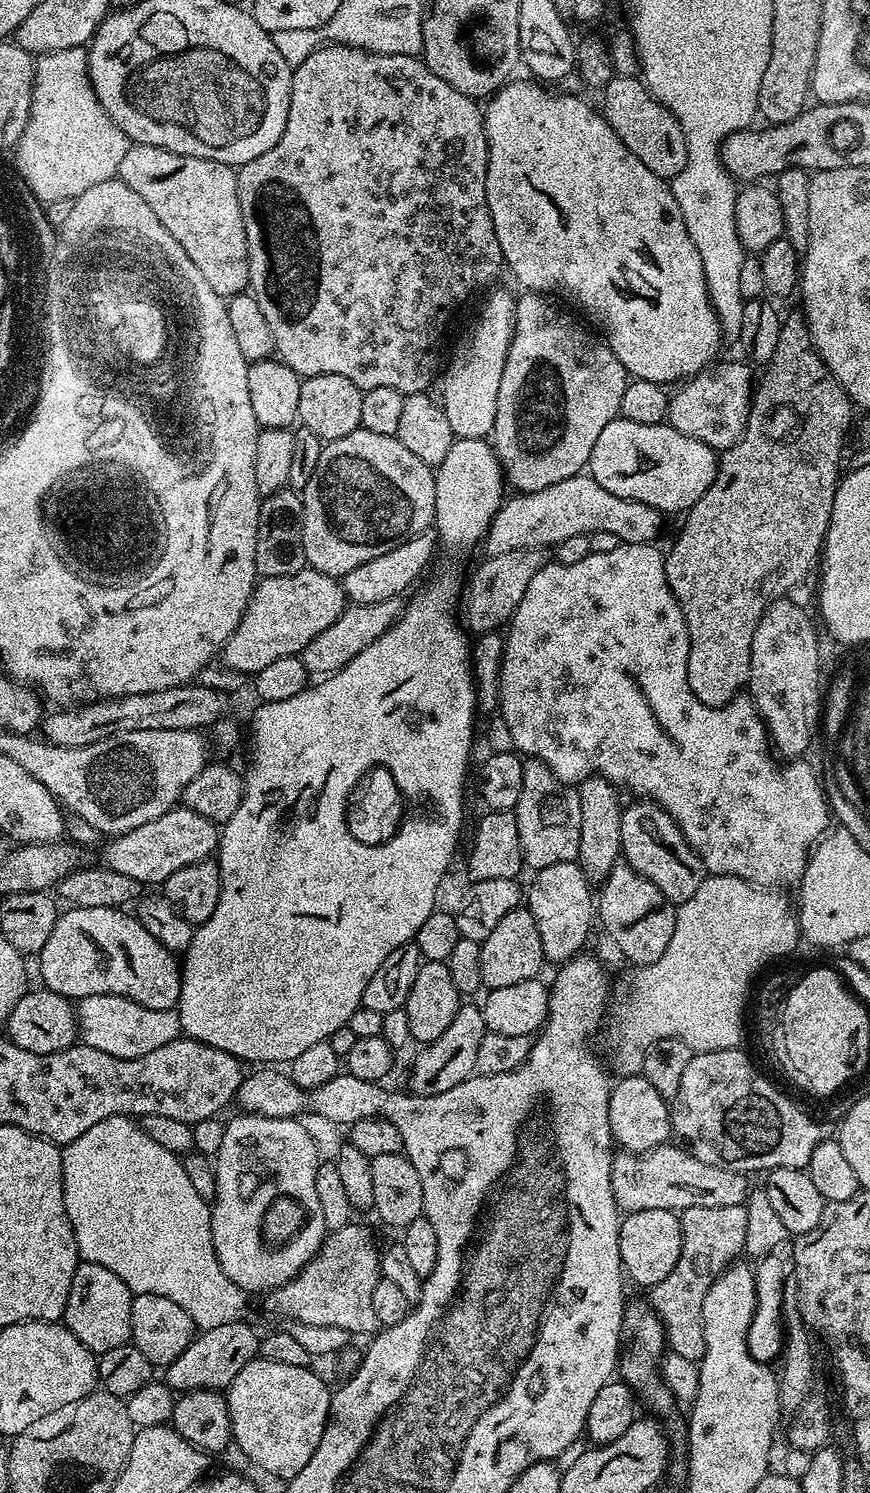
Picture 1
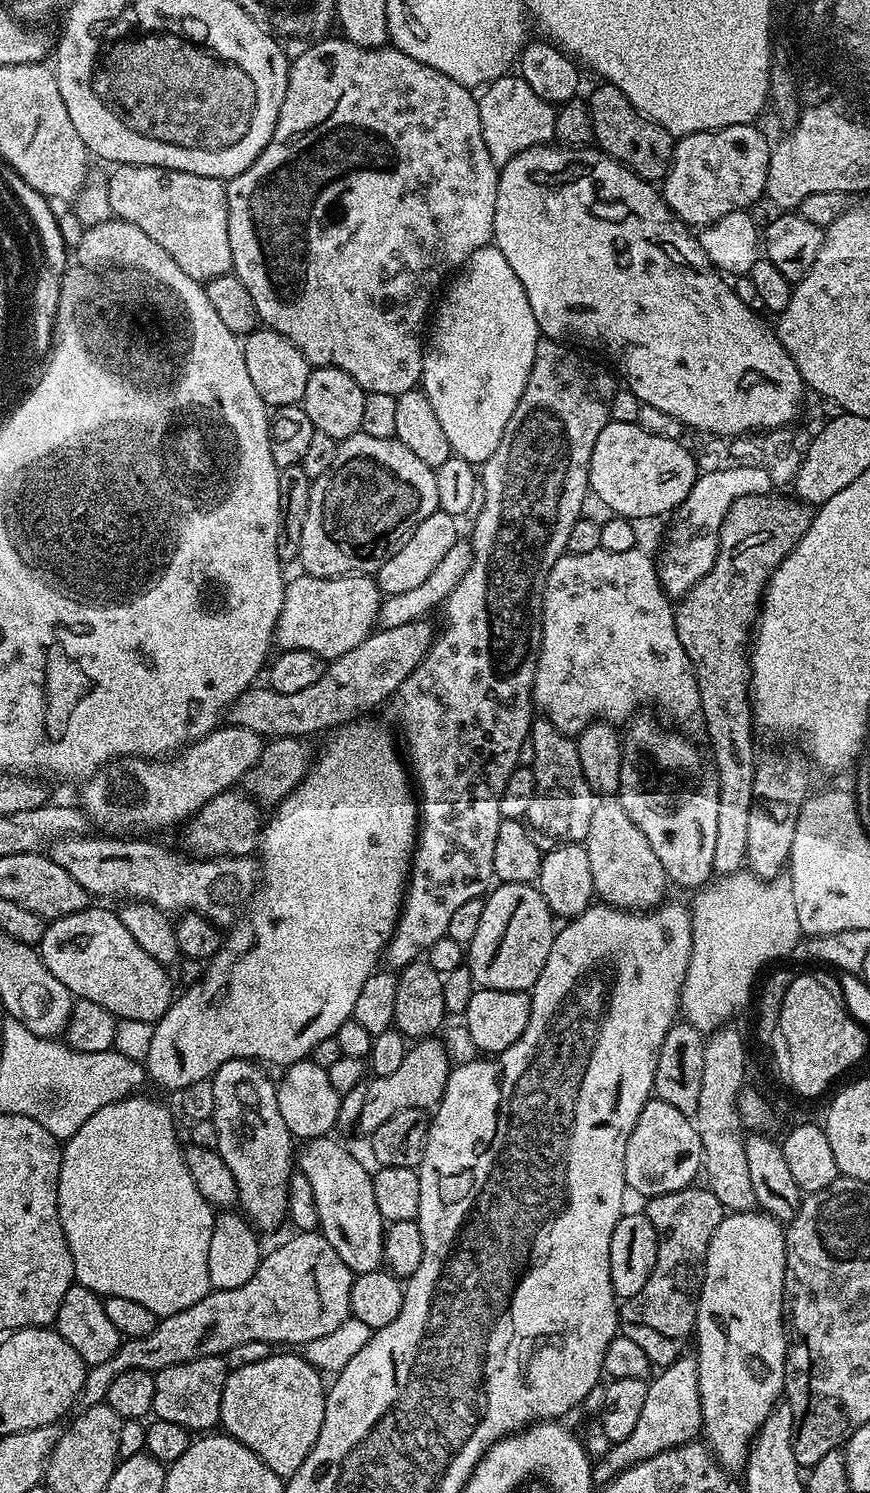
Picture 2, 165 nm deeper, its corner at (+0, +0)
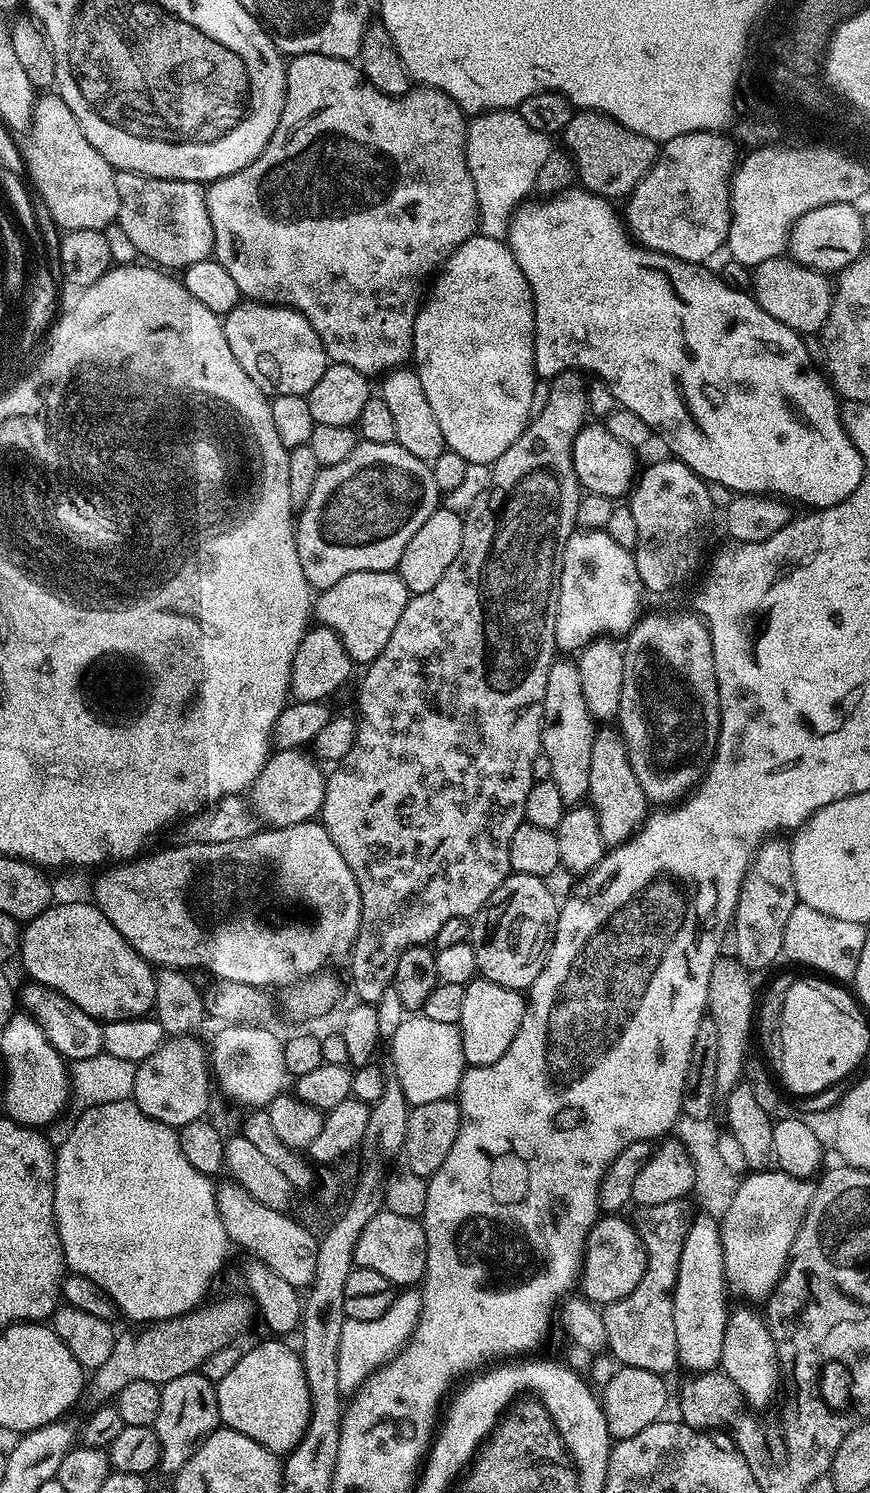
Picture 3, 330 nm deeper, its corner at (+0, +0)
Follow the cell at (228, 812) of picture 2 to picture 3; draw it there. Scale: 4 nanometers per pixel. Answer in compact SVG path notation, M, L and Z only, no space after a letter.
M294 748L273 751L254 778L250 787L250 808L255 819L264 823L261 825L285 828L319 817L326 776L323 771L320 773L321 765L313 759L307 760L304 754Z

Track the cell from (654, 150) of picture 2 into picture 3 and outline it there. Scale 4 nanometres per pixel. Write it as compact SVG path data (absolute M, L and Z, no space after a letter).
M591 110L573 111L562 133L563 143L576 162L576 174L583 187L609 198L627 197L638 182L652 169L658 155L657 141L634 130L626 130L611 116Z

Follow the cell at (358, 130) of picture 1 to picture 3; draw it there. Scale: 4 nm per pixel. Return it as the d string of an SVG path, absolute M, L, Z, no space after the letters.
M313 52L293 55L286 64L282 118L278 118L278 126L270 142L266 142L262 154L254 158L249 168L207 185L204 197L210 210L210 226L214 230L214 258L226 266L226 271L238 285L241 297L257 304L278 304L301 312L310 326L314 326L318 338L322 338L322 346L331 363L354 366L354 370L369 378L380 378L397 368L405 367L413 359L414 322L420 312L430 277L445 260L452 257L462 242L478 232L478 198L474 190L474 178L470 178L470 170L466 166L467 133L466 113L442 90L412 86L400 96L391 96L375 88L351 60L330 58L326 54Z

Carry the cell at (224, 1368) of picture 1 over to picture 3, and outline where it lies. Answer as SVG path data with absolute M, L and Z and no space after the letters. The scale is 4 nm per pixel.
M197 1370L166 1382L160 1389L160 1397L162 1406L158 1406L158 1418L154 1425L160 1443L158 1468L161 1473L175 1474L192 1457L197 1444L221 1427L218 1394L216 1384L207 1380L203 1371Z

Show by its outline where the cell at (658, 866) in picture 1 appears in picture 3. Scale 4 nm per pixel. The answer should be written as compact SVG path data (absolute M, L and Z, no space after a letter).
M644 614L626 636L628 648L626 644L618 731L628 751L630 770L634 770L634 778L638 778L638 786L642 786L649 801L656 806L675 805L699 785L716 754L720 737L720 695L714 674L712 635L699 615L691 615Z

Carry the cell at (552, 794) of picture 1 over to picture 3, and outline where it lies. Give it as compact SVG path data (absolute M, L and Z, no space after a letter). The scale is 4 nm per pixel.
M557 659L552 665L550 674L546 678L546 694L544 695L544 724L540 727L540 746L542 755L550 758L550 779L554 786L558 786L558 794L564 799L565 805L576 806L580 799L588 796L590 786L590 746L594 742L598 731L592 716L589 714L586 700L582 698L582 686L580 685L580 669L575 663L570 664L569 659Z

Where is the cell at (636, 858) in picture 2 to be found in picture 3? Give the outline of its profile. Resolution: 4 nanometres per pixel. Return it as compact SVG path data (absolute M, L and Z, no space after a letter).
M604 726L599 729L590 746L590 807L596 815L600 838L606 846L624 844L640 831L650 815L648 795L638 786L634 770L630 770L628 751L619 731Z

